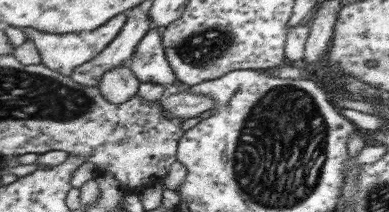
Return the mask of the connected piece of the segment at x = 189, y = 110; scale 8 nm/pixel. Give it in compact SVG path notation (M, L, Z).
M189 89L159 102L165 108L168 119L188 120L202 115L204 111L211 111L216 106L216 101L212 97L194 95Z

